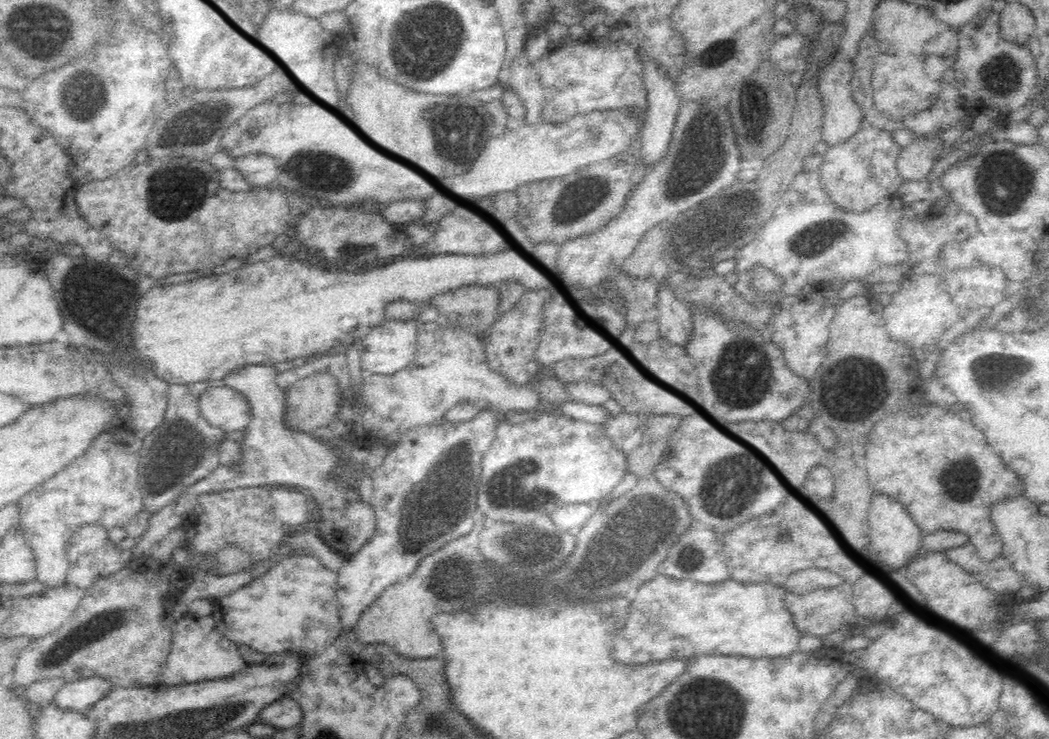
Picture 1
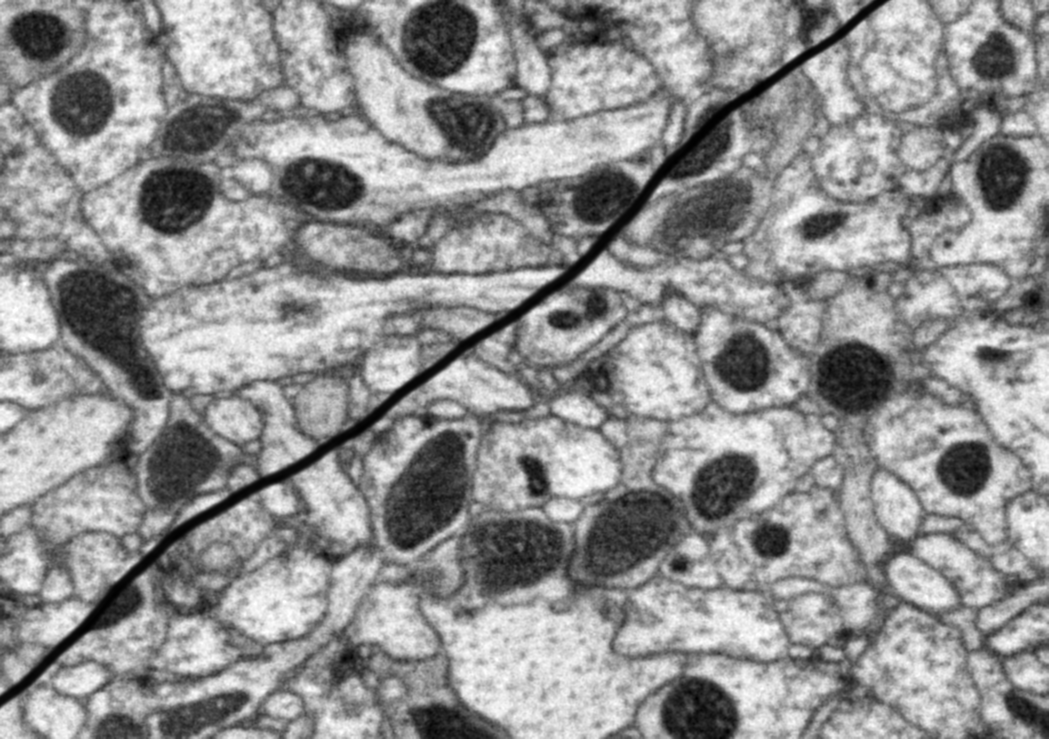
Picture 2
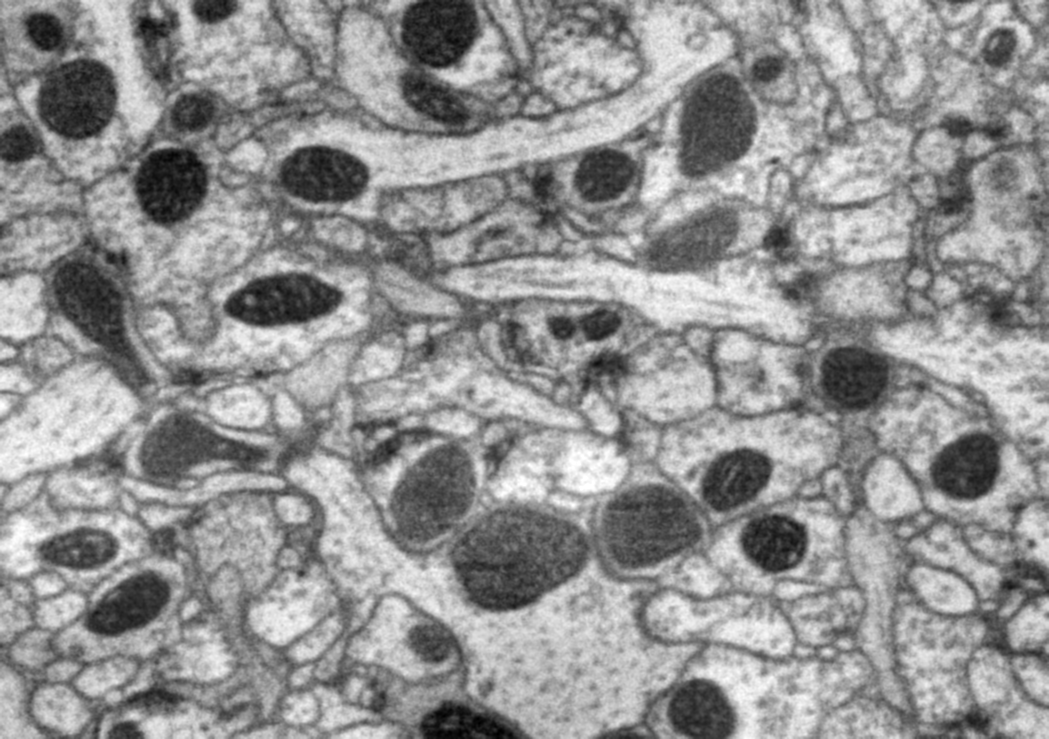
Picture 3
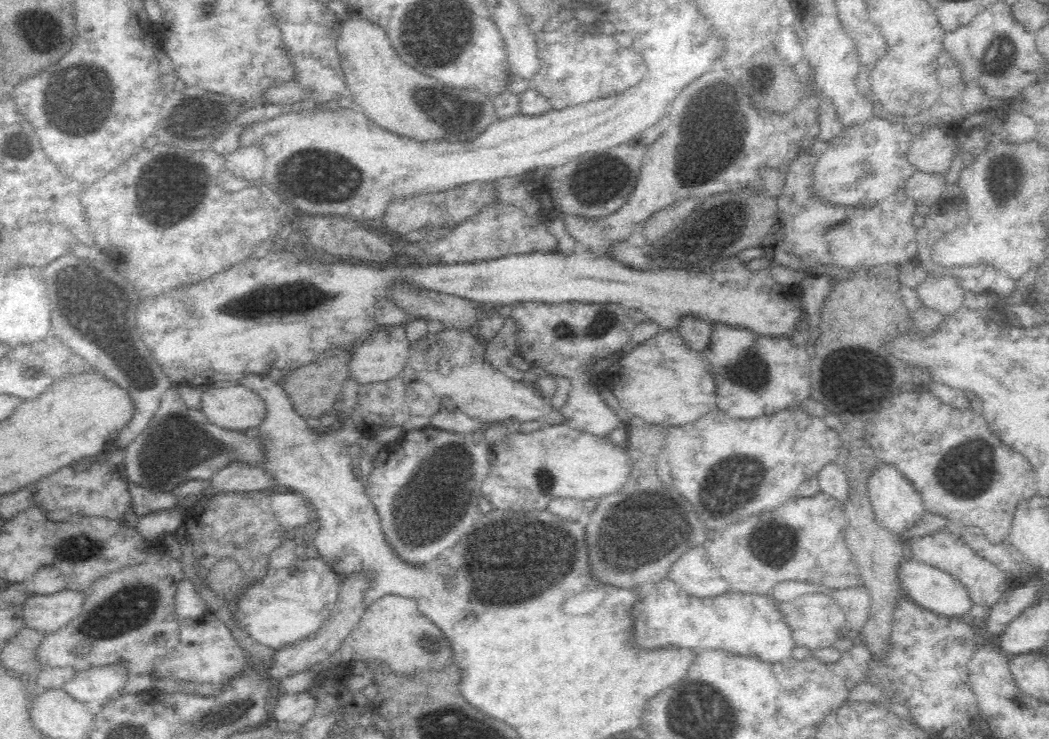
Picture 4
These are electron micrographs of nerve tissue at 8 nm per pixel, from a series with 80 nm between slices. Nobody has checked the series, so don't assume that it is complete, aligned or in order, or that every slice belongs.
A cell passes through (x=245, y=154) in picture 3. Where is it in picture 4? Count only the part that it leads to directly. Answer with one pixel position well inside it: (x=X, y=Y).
(x=248, y=161)

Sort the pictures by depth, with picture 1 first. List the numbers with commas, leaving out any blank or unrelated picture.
1, 2, 4, 3

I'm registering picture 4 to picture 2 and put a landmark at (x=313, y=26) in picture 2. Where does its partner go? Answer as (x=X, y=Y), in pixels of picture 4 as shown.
(x=309, y=21)

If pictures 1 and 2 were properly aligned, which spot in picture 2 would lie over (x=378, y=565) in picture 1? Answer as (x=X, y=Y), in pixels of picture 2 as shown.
(x=369, y=560)

